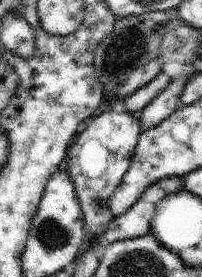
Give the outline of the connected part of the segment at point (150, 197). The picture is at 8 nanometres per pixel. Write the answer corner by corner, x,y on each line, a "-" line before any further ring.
168,177
151,185
139,197
139,201
130,207
123,215
113,218
107,225
105,239
112,244
115,241
132,240
143,237
152,229
157,204
169,194
184,189
184,179
181,177

